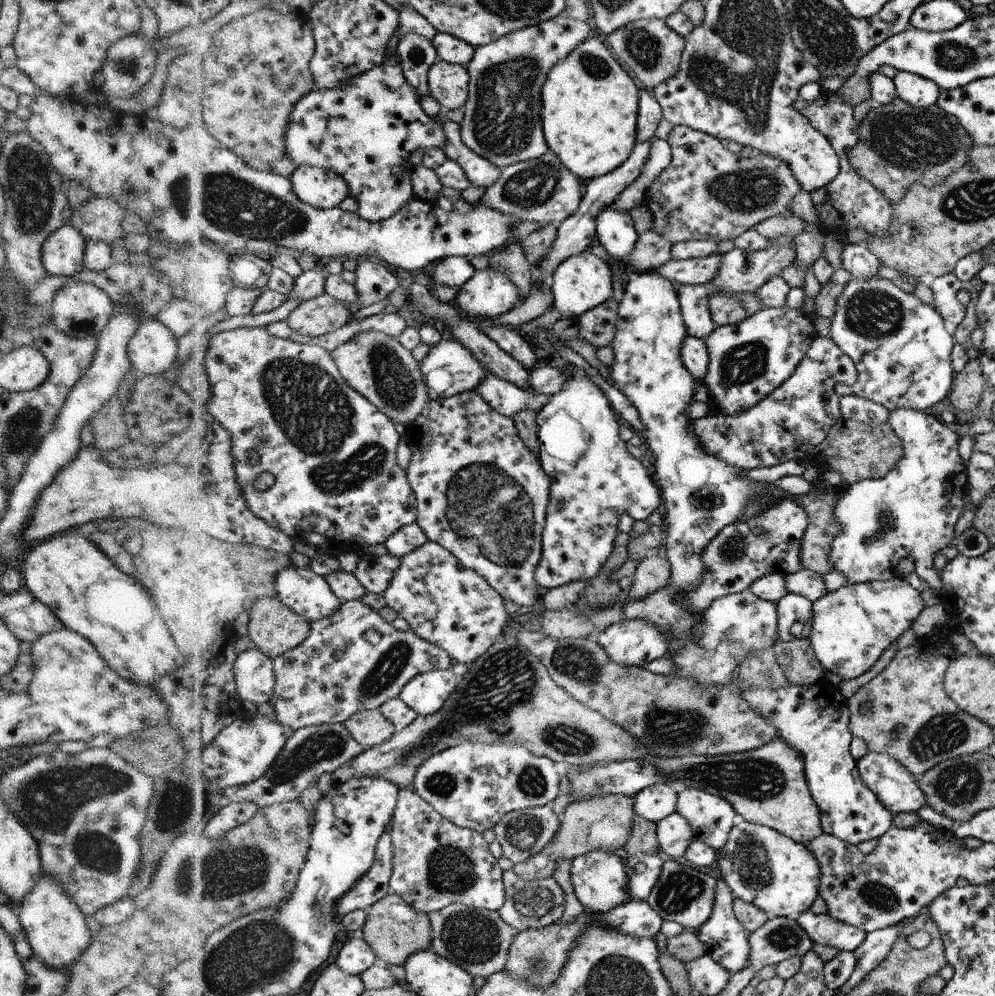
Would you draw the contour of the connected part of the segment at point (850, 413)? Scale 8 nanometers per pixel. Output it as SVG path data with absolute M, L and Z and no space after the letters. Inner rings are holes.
M859 395L842 396L839 402L842 408L842 418L857 422L866 422L866 424L882 424L887 422L891 412L879 403L860 398Z

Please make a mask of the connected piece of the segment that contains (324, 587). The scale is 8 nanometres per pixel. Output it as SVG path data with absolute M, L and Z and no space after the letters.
M292 566L292 568L286 568L284 572L280 572L280 576L276 580L276 591L277 597L310 622L320 622L322 618L332 618L340 608L344 608L343 600L332 590L328 578L318 574L310 567Z

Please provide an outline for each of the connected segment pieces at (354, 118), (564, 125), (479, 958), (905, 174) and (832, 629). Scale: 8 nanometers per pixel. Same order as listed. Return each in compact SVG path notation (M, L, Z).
M397 50L382 66L376 66L338 89L320 88L308 94L296 106L292 116L288 132L288 157L299 167L323 167L343 175L352 188L351 197L360 202L358 213L369 222L383 222L396 217L404 206L417 199L416 184L409 165L412 154L416 154L416 150L444 150L447 142L447 132L438 120L428 116L416 88L408 81L402 56Z
M596 34L583 42L566 60L552 69L552 78L543 88L543 130L548 134L548 146L559 156L560 162L572 172L590 182L614 172L634 152L639 132L636 132L636 112L640 100L640 88L614 60L610 50L600 42Z
M461 903L448 905L433 913L431 918L435 935L433 949L443 958L449 958L452 963L463 967L475 980L487 980L504 969L510 944L519 934L518 930L504 922L498 911L474 910Z
M897 97L890 105L872 109L862 120L859 145L851 151L850 162L860 176L882 191L892 203L896 203L904 200L912 185L922 184L932 188L943 185L948 177L967 164L974 144L975 140L968 134L967 128L938 104L922 109Z
M904 578L847 584L814 603L814 629L809 641L825 670L844 680L869 671L882 653L912 627L925 603L920 592Z

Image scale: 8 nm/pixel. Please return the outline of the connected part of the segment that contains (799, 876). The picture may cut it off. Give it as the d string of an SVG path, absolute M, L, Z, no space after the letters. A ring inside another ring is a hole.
M748 821L731 830L714 869L731 888L734 898L743 899L776 918L797 920L812 907L822 885L822 868L807 846L771 827Z

